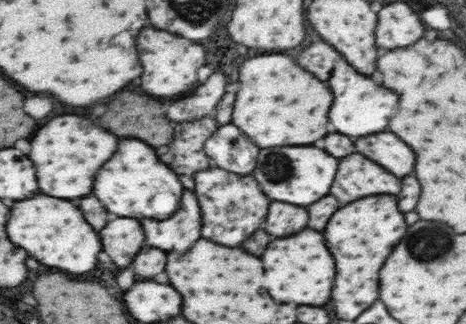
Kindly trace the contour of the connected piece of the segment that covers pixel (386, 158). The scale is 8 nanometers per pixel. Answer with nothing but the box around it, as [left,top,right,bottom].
[354,132,414,176]

